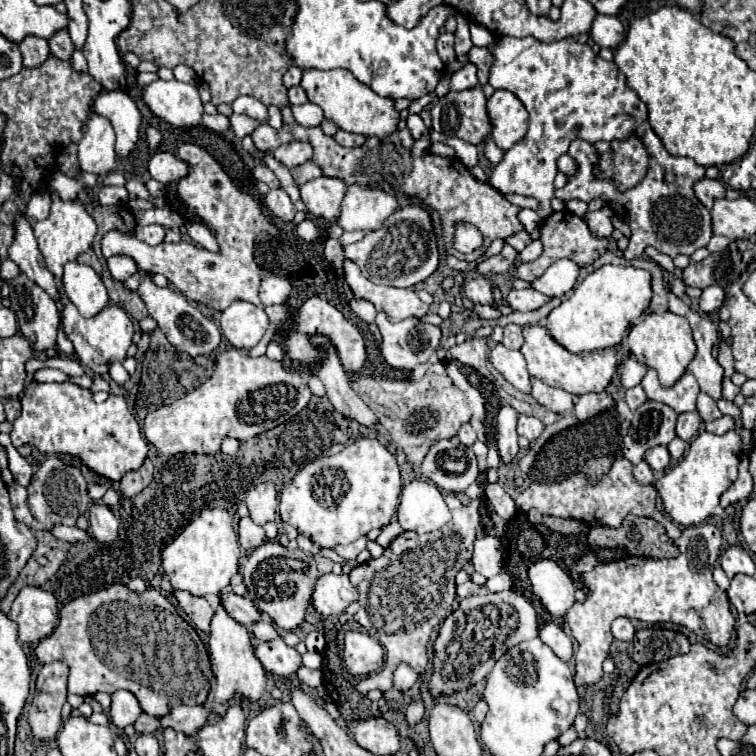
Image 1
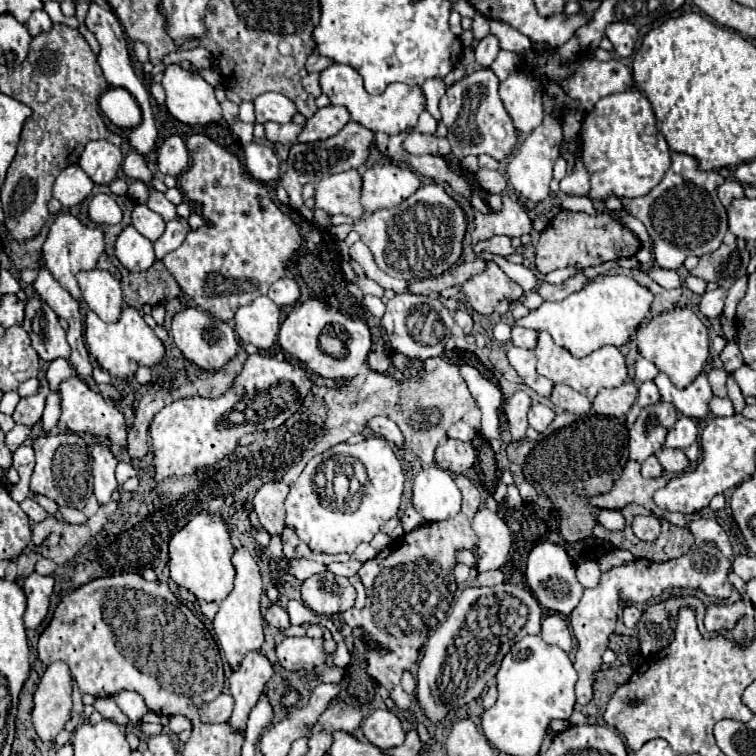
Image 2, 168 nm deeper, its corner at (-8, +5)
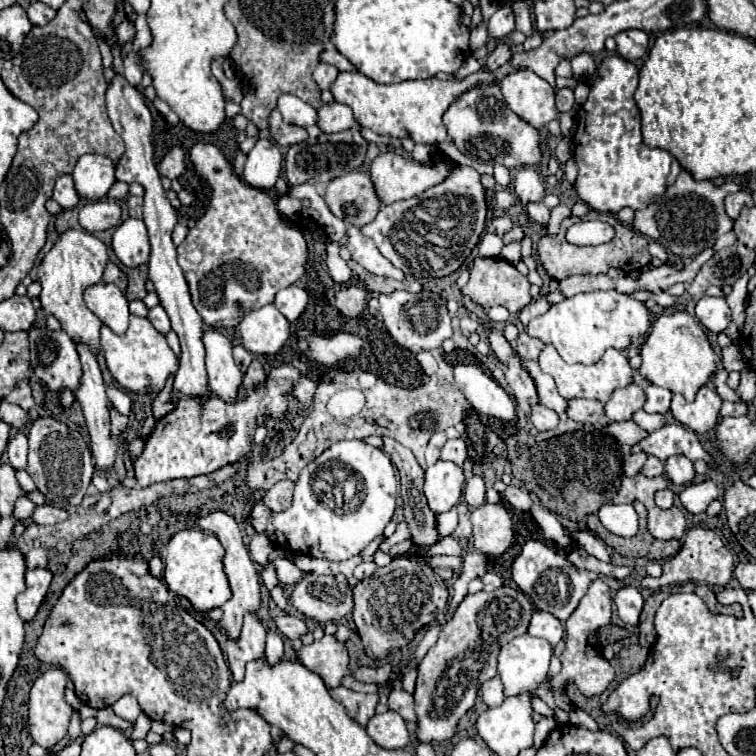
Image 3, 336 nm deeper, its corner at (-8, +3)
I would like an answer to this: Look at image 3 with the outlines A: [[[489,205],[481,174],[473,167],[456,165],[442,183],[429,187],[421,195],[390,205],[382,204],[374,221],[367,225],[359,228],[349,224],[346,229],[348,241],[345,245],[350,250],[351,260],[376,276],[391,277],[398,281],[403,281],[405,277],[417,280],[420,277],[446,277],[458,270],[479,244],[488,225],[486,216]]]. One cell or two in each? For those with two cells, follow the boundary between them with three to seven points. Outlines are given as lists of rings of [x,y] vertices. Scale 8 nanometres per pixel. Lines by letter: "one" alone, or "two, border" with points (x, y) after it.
A: two, border (361, 228), (360, 231), (405, 276)

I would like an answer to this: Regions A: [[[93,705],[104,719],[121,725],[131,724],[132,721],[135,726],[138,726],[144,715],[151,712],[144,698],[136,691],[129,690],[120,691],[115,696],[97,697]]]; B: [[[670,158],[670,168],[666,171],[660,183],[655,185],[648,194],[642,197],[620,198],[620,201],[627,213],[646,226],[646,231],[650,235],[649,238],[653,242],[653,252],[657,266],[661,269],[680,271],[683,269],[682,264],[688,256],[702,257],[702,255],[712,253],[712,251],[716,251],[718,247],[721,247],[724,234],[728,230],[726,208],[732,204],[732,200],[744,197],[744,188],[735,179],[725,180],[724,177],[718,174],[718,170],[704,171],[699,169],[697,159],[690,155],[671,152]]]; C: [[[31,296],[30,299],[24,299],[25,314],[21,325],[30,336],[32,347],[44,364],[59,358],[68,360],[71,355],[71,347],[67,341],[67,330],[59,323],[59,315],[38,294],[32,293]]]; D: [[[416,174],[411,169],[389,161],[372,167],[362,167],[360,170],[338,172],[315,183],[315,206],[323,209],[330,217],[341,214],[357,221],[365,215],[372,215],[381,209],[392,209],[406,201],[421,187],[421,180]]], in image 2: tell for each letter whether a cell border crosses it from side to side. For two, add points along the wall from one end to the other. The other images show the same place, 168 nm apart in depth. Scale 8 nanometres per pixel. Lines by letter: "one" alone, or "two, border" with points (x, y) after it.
A: two, border (114, 696), (116, 706), (128, 722)
B: two, border (724, 179), (716, 188), (716, 193), (719, 202), (725, 208)
C: one
D: two, border (360, 170), (361, 187), (359, 200), (365, 214)

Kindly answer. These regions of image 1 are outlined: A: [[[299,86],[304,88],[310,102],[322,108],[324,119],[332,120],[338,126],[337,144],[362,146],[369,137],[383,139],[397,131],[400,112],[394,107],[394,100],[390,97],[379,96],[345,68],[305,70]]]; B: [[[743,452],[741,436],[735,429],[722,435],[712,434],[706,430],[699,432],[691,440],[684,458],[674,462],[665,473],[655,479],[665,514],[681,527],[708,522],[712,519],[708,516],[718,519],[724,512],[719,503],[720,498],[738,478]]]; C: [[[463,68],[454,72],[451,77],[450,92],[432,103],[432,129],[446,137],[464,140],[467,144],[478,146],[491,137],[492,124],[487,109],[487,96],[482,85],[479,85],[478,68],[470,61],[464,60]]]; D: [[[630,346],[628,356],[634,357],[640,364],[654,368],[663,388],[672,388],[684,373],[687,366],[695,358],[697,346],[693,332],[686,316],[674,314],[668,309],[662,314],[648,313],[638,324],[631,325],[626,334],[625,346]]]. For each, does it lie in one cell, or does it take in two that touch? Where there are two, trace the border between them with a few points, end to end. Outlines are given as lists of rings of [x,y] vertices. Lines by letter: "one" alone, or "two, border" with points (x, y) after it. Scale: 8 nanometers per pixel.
A: two, border (339, 129), (361, 133), (367, 138)
B: one
C: two, border (478, 85), (459, 91), (451, 91)
D: one

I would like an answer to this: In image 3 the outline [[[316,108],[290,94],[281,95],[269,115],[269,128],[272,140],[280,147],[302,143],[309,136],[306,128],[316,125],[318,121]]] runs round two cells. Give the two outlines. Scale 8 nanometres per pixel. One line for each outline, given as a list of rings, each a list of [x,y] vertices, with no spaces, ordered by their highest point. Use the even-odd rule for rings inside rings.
[[[290,94],[281,95],[277,102],[284,122],[308,128],[316,125],[319,119],[316,108]]]
[[[277,108],[270,112],[267,133],[271,134],[272,140],[284,149],[296,143],[302,143],[309,136],[306,128],[284,122]]]

